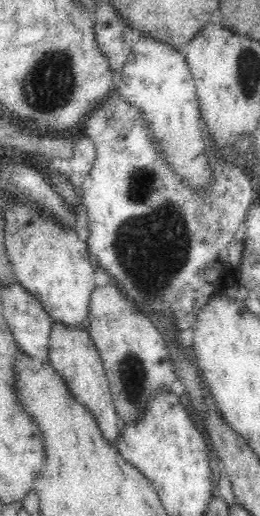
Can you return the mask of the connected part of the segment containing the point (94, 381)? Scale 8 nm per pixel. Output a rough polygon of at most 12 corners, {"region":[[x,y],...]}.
{"region":[[53,323],[48,362],[115,446],[122,426],[88,330]]}

